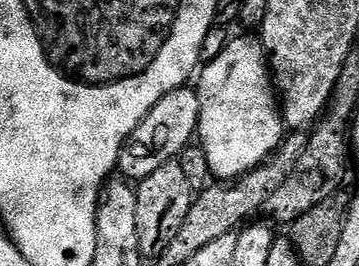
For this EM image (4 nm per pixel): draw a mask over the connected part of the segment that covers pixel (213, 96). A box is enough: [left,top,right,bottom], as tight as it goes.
[195,35,287,181]

